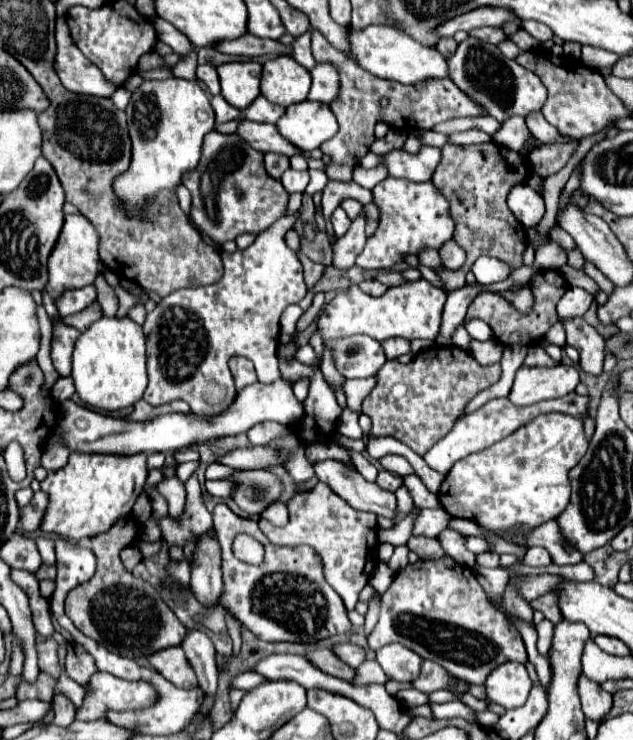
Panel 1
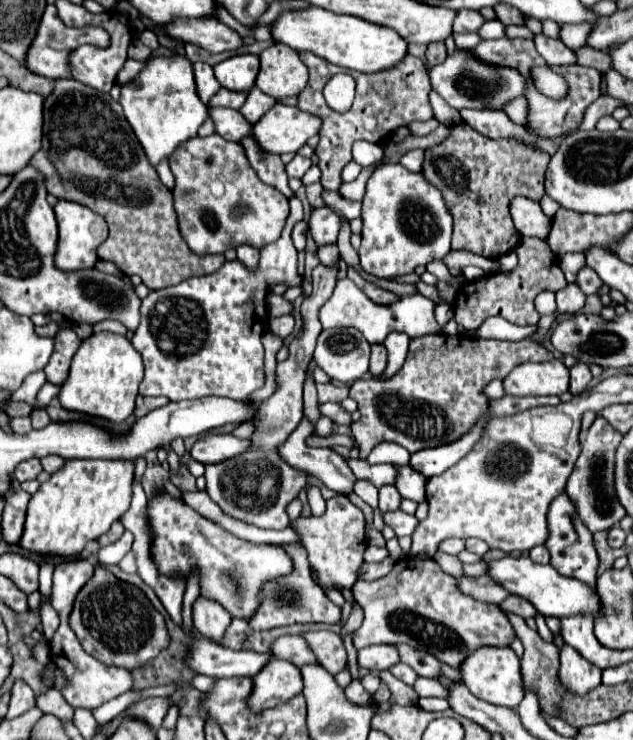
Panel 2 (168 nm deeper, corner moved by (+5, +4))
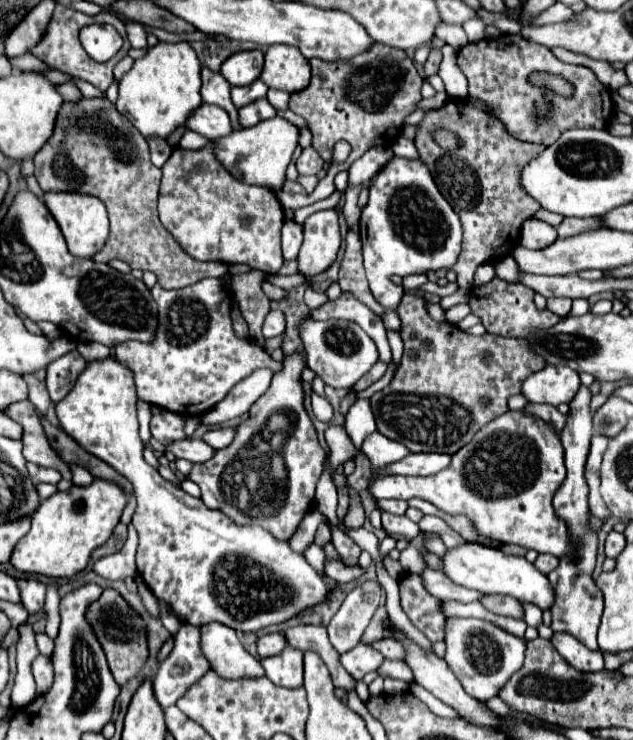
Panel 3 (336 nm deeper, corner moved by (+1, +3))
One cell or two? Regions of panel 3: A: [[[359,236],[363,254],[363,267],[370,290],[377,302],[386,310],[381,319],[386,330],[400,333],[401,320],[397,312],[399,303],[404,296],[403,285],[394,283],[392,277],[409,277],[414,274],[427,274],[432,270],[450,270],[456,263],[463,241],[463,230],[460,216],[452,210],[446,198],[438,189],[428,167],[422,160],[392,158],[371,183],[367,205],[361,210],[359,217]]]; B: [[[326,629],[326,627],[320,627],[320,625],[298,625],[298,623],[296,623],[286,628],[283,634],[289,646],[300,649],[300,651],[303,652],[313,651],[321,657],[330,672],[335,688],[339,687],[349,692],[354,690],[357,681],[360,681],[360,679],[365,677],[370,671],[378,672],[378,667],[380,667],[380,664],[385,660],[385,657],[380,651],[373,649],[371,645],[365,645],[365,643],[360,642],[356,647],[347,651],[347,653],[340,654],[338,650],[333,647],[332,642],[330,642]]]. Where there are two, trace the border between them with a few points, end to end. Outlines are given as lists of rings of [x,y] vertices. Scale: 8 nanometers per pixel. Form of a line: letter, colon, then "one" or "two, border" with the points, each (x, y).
A: one
B: two, border (340, 654), (338, 657), (343, 668), (356, 682)

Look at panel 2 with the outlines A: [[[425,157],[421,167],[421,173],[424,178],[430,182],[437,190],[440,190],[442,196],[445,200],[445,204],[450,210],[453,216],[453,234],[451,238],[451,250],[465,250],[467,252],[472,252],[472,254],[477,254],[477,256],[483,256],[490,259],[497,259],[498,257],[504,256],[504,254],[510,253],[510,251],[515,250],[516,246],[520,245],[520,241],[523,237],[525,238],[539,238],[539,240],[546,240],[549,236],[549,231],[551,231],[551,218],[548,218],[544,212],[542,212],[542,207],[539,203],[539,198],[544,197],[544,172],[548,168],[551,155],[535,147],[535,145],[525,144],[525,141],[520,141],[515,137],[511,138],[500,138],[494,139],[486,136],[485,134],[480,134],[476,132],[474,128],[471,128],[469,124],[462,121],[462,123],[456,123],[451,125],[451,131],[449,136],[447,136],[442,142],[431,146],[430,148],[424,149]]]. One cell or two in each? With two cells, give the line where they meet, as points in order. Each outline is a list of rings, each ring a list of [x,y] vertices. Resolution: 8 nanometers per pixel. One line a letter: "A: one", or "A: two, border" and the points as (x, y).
A: two, border (537, 199), (528, 196), (517, 196), (509, 205), (515, 229), (522, 237)

